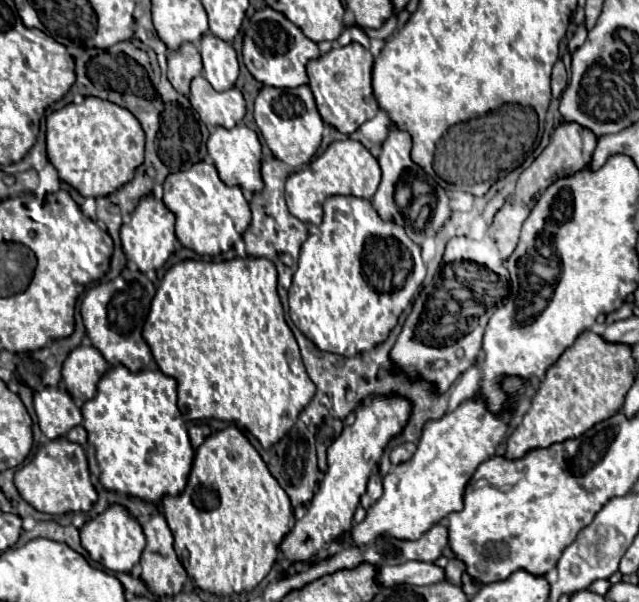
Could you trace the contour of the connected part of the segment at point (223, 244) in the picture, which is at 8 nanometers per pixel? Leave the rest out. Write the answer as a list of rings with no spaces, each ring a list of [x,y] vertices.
[[[199,162],[197,166],[191,166],[185,172],[169,174],[163,184],[163,190],[163,204],[175,214],[177,220],[177,240],[185,248],[201,256],[217,256],[221,252],[227,252],[237,240],[241,240],[243,232],[251,222],[249,204],[243,198],[241,188],[223,184],[215,166],[207,162]]]

